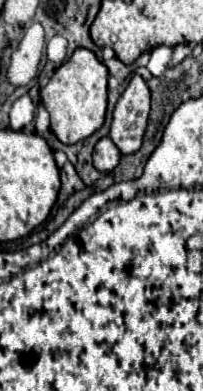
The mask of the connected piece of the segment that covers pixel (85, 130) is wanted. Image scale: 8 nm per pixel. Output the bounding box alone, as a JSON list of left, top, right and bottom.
[40,47,108,145]

